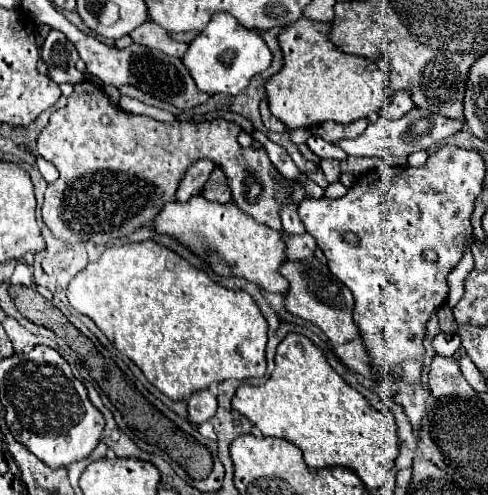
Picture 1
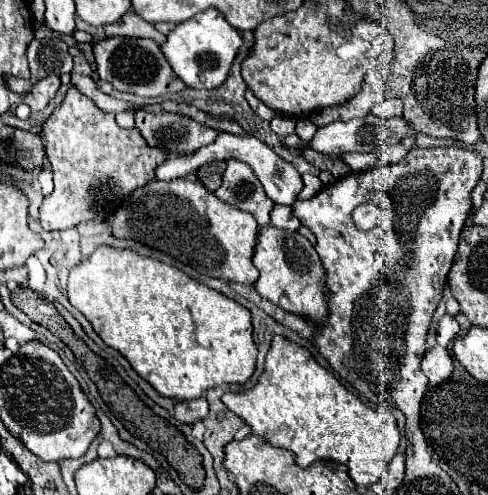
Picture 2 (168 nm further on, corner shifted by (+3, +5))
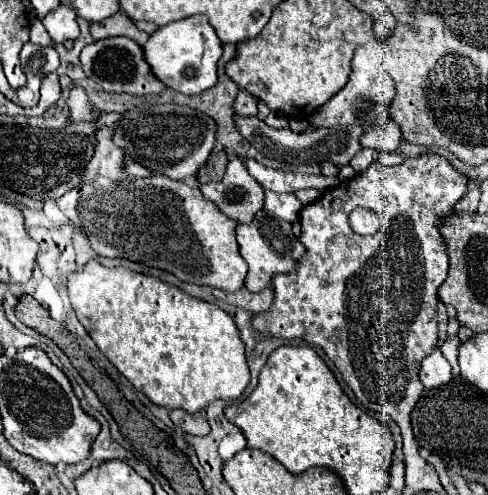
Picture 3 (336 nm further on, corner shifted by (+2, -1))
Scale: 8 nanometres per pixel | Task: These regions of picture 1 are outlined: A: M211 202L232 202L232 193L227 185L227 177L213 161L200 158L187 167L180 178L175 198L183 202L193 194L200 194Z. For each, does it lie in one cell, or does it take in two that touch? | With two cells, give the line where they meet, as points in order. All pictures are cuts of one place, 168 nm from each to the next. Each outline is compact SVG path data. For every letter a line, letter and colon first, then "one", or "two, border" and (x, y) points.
A: two, border (216, 167), (206, 178), (202, 186), (202, 192)

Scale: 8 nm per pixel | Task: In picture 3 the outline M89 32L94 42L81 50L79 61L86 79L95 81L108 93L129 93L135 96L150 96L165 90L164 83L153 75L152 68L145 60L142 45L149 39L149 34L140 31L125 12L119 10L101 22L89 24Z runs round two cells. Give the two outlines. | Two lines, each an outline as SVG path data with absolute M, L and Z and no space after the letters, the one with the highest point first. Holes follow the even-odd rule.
M121 10L116 15L111 15L108 19L89 24L89 32L94 40L125 36L132 39L134 43L143 45L149 39L149 34L140 31L132 19Z
M125 36L108 37L94 40L86 45L79 55L81 69L87 76L86 79L95 81L108 93L129 93L135 96L150 96L165 90L164 83L153 75L152 68L145 60L142 45L134 43Z

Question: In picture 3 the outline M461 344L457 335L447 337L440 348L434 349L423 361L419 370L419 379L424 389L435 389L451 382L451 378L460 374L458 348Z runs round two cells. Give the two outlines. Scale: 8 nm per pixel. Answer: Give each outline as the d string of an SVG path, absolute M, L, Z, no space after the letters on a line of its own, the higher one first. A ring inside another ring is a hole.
M457 335L455 337L447 337L447 339L443 342L441 347L439 348L441 353L443 353L445 359L449 361L449 365L451 365L453 377L458 377L460 374L459 363L457 361L457 357L459 357L458 348L461 344Z
M434 349L423 361L419 370L419 379L424 389L435 389L447 385L453 378L452 367L440 349Z

